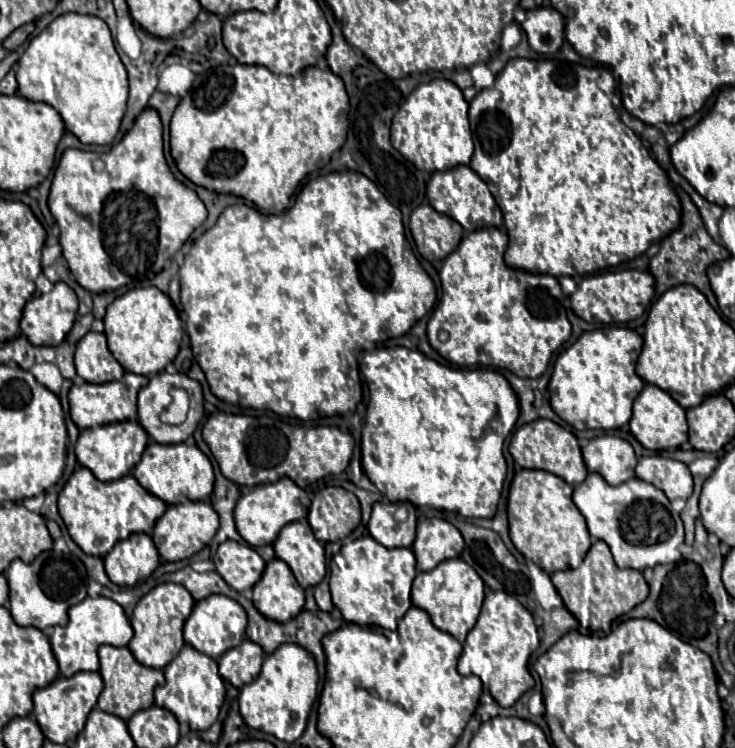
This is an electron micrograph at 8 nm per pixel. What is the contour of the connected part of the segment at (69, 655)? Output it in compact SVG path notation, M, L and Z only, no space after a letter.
M85 598L83 602L75 604L69 608L69 624L67 626L55 626L49 640L53 654L59 662L59 672L61 676L69 678L77 672L85 670L99 670L99 658L97 658L97 648L101 644L111 644L111 646L127 646L133 636L133 628L123 612L123 608L113 602L111 598Z

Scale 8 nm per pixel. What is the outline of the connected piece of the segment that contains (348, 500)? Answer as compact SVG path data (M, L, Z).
M327 486L313 498L307 520L319 542L343 540L361 522L359 500L345 488Z

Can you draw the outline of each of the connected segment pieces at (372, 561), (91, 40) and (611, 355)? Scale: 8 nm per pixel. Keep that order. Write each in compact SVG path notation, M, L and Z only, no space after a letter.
M363 536L345 544L334 556L330 564L331 598L347 622L359 626L381 626L387 632L397 632L398 622L411 608L411 582L415 574L415 554L409 548L389 550L371 536Z
M73 12L57 16L45 30L41 30L29 42L27 50L19 58L17 84L19 96L31 102L45 102L53 106L61 114L65 128L75 134L83 144L107 146L115 140L121 126L121 118L127 108L127 70L115 50L109 28L101 18Z
M607 326L581 334L581 338L555 360L549 396L553 412L575 430L615 430L629 422L631 406L643 390L635 362L643 346L635 330Z

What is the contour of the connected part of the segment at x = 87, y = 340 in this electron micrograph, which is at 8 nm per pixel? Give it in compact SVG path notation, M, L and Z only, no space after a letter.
M89 332L75 350L77 374L91 384L105 384L123 378L123 366L113 358L103 334Z

